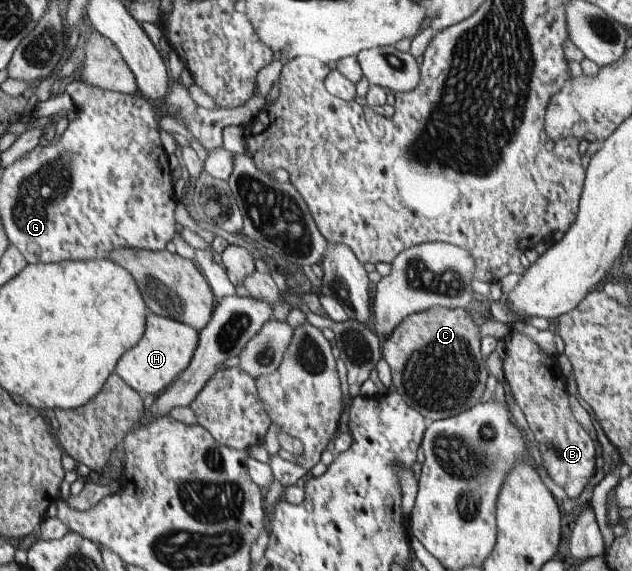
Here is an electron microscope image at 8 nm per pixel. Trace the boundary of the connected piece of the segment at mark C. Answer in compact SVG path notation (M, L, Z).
M433 307L429 311L405 317L399 326L383 338L382 343L383 359L389 363L393 374L391 391L399 393L411 408L429 421L457 416L481 403L490 372L487 372L481 355L479 321L469 310L444 307Z

